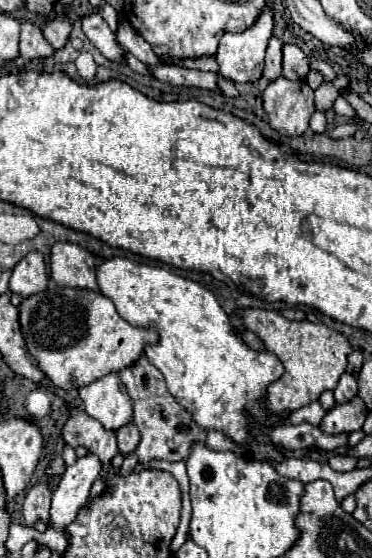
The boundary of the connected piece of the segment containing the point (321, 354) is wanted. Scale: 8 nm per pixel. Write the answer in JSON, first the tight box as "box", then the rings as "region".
{"box":[239,309,353,411],"region":[[[243,309],[239,311],[239,317],[243,321],[243,327],[255,331],[261,337],[265,349],[275,353],[285,365],[285,375],[267,391],[267,403],[271,411],[295,411],[317,401],[323,391],[337,387],[337,381],[347,367],[347,355],[351,355],[353,351],[349,339],[343,333],[323,323],[289,321],[281,313],[267,309]]]}

